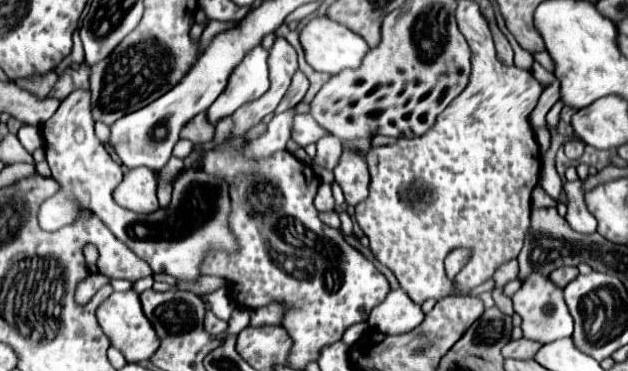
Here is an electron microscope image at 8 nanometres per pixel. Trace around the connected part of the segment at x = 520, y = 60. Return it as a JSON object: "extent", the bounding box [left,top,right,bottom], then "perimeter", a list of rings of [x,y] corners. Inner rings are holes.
{"extent":[511,44,533,70],"perimeter":[[[515,44],[515,46],[511,46],[511,48],[513,48],[513,52],[515,52],[515,66],[517,66],[517,68],[523,68],[523,70],[531,70],[533,56],[531,56],[527,50],[519,48],[517,44]]]}

